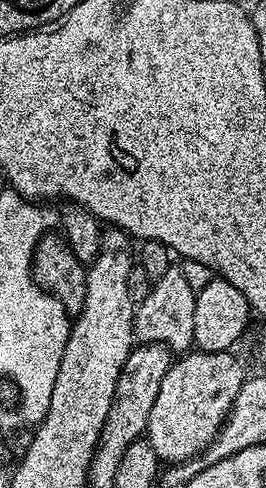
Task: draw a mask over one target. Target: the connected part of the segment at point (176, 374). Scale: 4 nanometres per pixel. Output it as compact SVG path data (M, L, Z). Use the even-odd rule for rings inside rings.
M191 350L169 366L165 379L161 381L161 391L153 401L153 410L149 410L145 433L149 446L153 446L157 458L164 465L191 460L213 442L245 379L238 358L231 355L235 354Z

